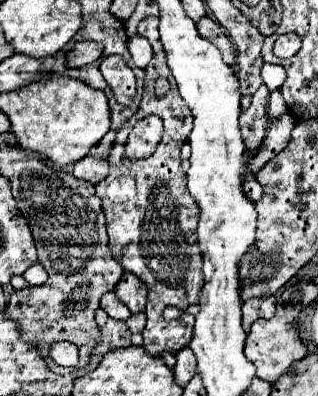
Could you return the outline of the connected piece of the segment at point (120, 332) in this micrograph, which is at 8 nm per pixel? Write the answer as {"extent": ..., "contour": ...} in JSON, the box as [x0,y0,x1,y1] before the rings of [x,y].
{"extent":[92,308,132,356],"contour":[[[98,308],[98,312],[96,312],[96,322],[98,322],[100,330],[102,330],[102,338],[100,338],[100,344],[94,348],[92,356],[104,356],[112,348],[130,346],[132,332],[128,330],[126,322],[112,320],[102,308]]]}

